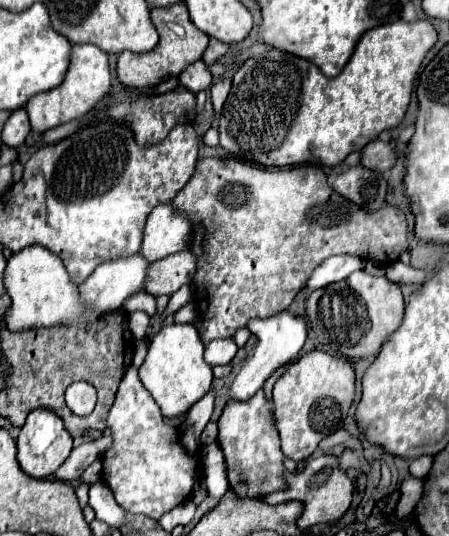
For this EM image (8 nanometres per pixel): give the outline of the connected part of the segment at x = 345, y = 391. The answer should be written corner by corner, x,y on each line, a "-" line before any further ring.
319,349
299,355
299,359
285,369
273,387
275,421
283,453
293,461
305,461
311,457
317,445
339,429
341,421
347,417
353,395
355,371
347,359

